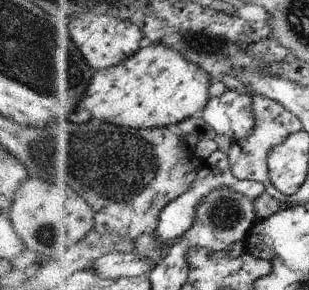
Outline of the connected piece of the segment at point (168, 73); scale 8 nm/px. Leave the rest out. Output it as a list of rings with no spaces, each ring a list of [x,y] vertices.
[[[147,43],[139,53],[111,69],[96,70],[94,82],[87,96],[79,102],[80,111],[92,120],[122,125],[128,128],[175,128],[184,120],[203,115],[211,99],[212,74],[191,62],[179,49],[170,49],[166,44]]]

